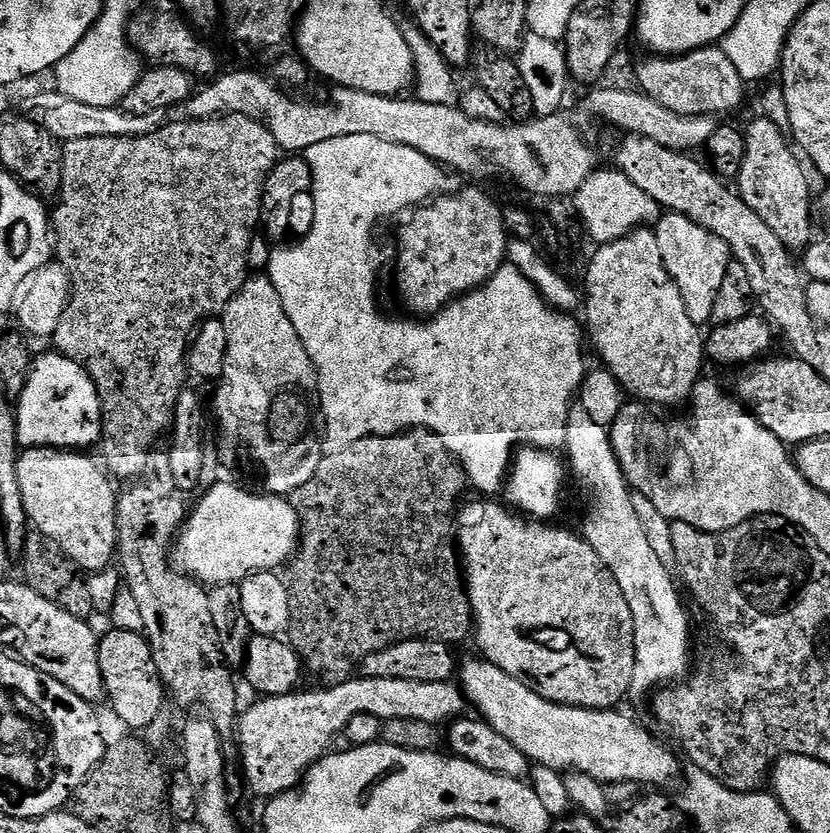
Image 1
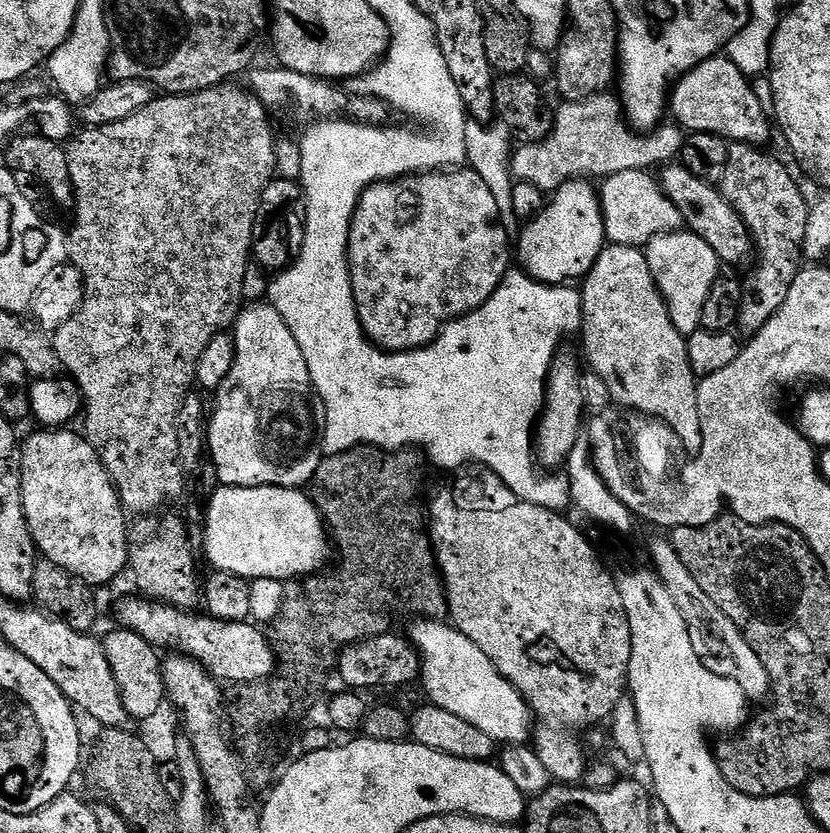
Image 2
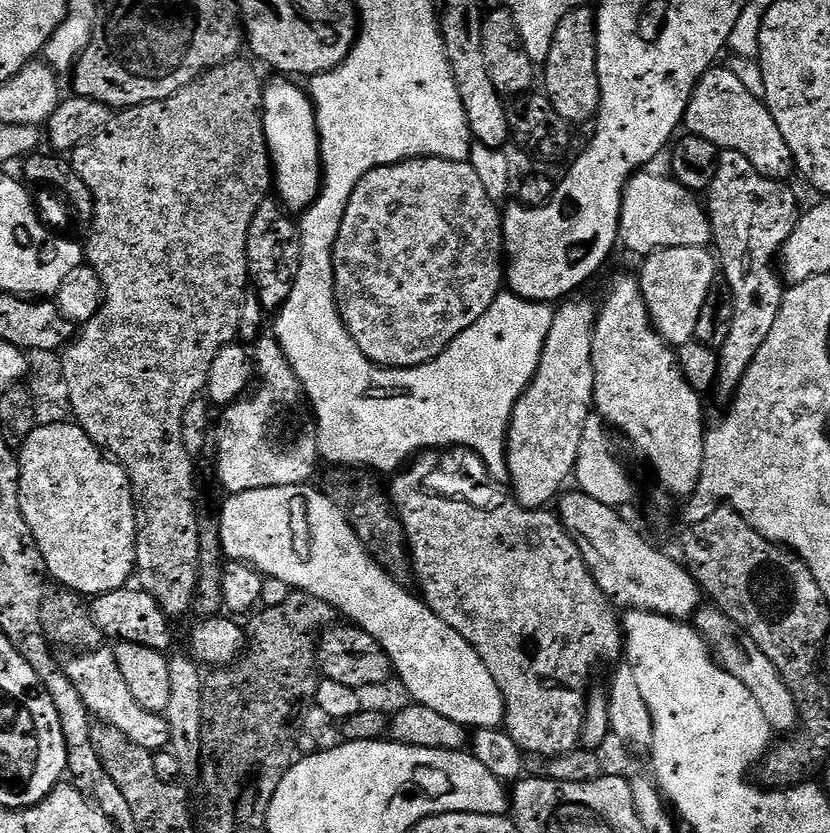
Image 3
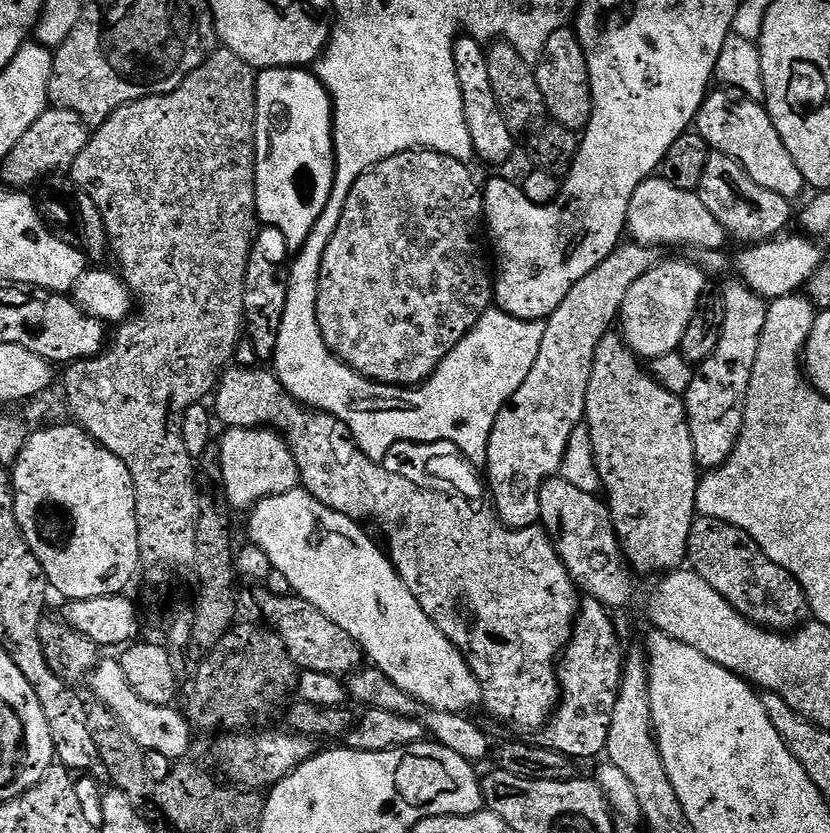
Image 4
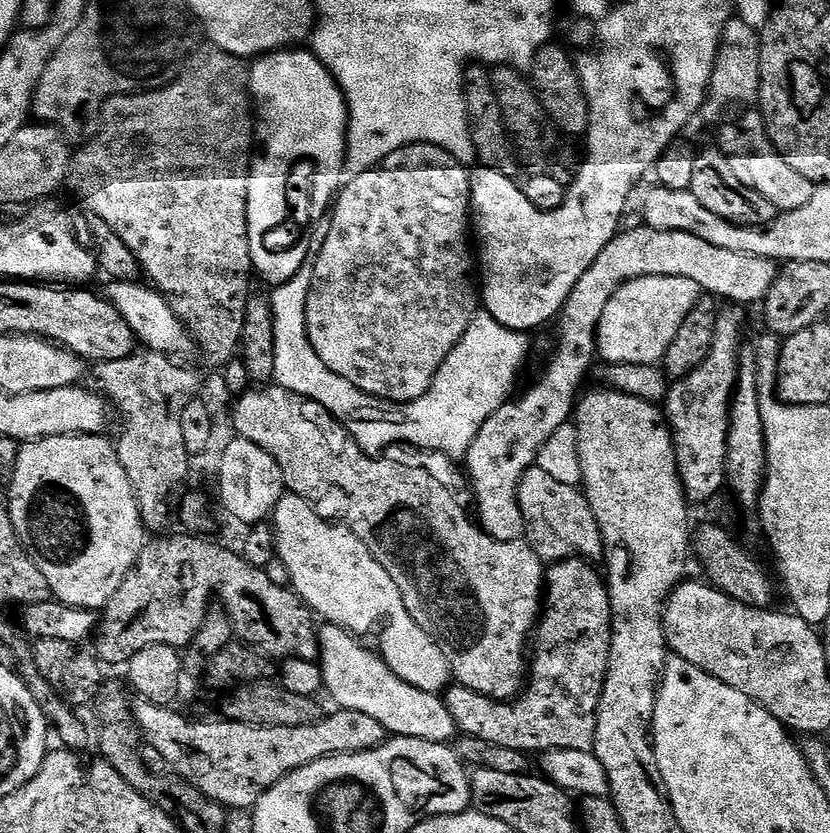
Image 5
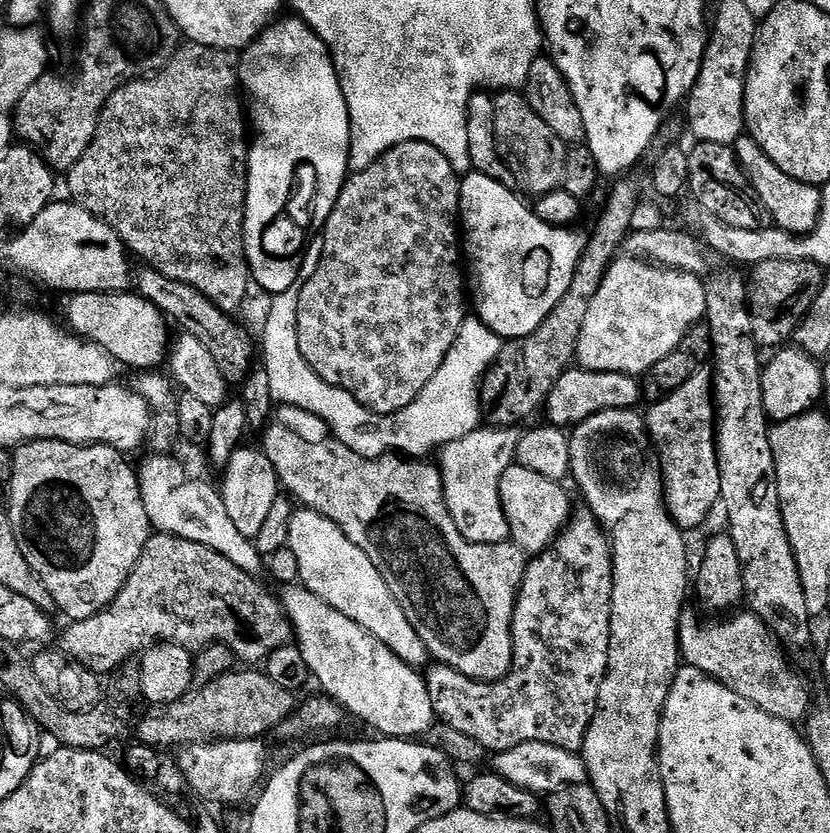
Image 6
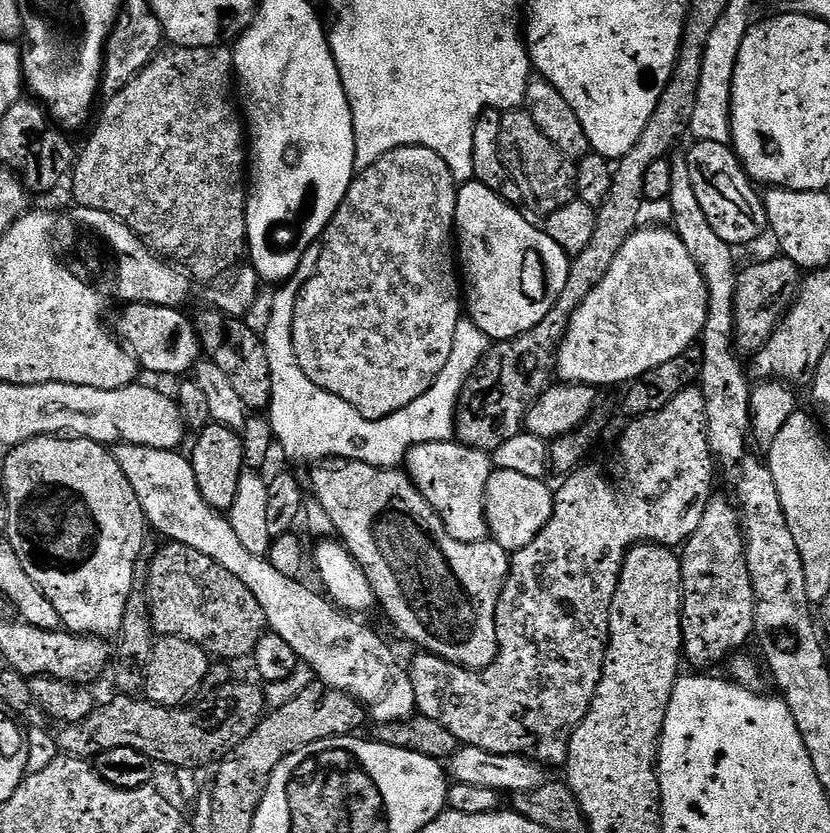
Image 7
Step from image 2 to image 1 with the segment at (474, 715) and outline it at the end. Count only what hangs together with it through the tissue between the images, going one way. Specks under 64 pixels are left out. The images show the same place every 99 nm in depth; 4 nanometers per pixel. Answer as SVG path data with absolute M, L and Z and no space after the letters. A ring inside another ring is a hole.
M475 659L465 664L463 661L458 668L458 684L467 703L471 707L473 704L502 738L514 742L533 765L581 772L605 786L620 784L623 780L633 780L636 784L668 784L675 778L675 758L620 710L555 704L510 678L506 670L498 670L490 661Z

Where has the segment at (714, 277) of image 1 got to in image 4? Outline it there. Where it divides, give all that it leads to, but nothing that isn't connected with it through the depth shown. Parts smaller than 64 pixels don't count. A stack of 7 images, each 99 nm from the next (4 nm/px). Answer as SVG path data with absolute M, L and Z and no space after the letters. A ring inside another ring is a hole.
M667 260L642 274L642 278L638 278L638 282L626 290L626 298L620 307L619 335L623 336L628 349L644 362L662 358L662 354L679 349L682 334L686 334L686 326L690 326L690 318L694 318L698 302L706 295L706 274L695 263Z

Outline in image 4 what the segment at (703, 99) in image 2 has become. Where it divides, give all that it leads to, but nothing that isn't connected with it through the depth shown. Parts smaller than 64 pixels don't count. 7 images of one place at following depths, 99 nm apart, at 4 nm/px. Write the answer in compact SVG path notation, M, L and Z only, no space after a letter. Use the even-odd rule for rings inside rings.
M717 87L709 91L702 102L694 128L712 152L721 152L737 160L758 186L791 201L806 192L802 170L798 170L794 158L790 158L790 150L786 150L778 130L774 130L774 122L761 101L744 96L737 88Z

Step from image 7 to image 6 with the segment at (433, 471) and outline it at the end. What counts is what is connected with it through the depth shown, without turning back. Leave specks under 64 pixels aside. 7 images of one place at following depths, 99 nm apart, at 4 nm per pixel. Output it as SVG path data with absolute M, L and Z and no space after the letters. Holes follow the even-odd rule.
M481 426L475 432L468 432L458 442L450 442L439 449L438 467L444 487L446 506L450 510L450 518L454 518L454 526L458 526L458 534L475 544L503 544L510 537L510 522L506 522L506 514L502 510L500 498L500 483L502 474L510 465L516 463L516 451L522 432L519 427L498 428L495 426Z

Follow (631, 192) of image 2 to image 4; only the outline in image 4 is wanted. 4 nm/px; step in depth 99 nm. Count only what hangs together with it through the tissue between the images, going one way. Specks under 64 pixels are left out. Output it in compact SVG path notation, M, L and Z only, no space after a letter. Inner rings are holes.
M663 178L643 180L638 190L634 190L634 198L630 198L626 232L635 243L657 250L668 247L720 250L725 247L723 244L729 243L730 240L718 218L714 218L714 214L710 214L710 210L702 206L696 192L678 190L678 186Z

